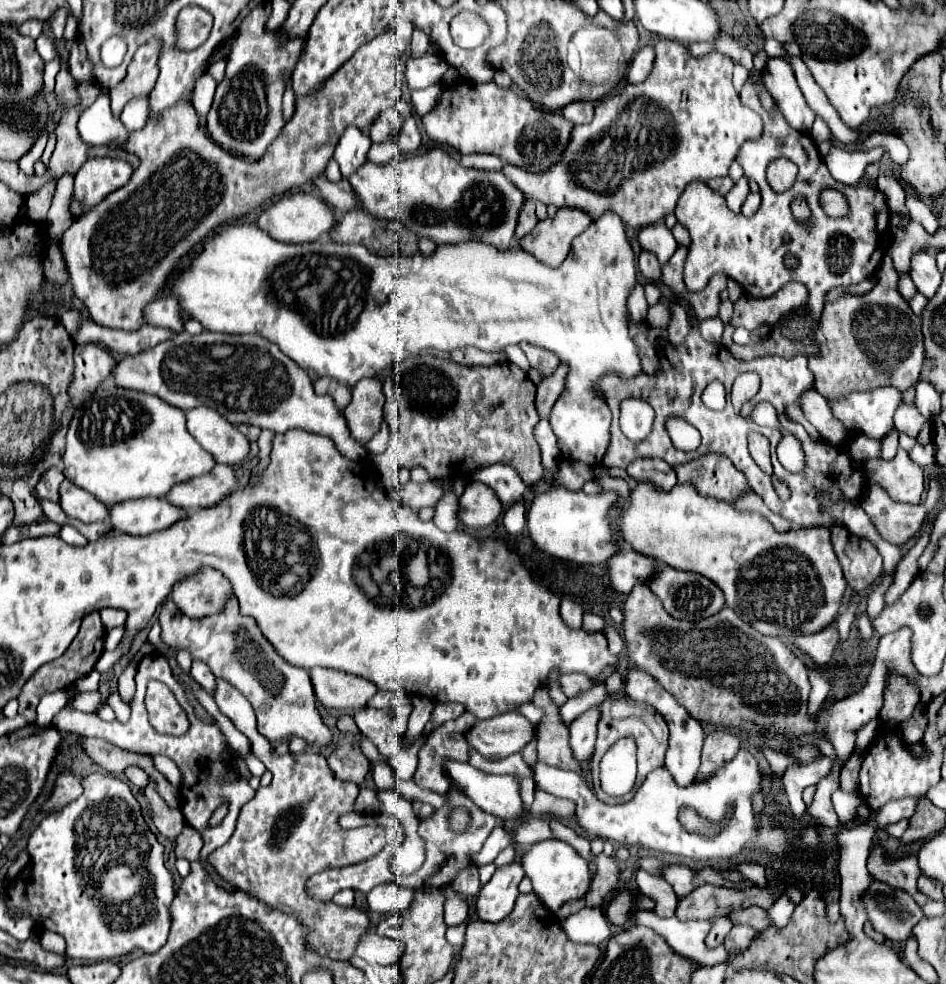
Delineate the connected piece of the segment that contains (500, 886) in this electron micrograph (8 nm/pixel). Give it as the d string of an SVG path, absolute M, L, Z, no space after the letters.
M510 863L492 875L492 879L482 887L476 901L478 917L492 917L492 921L502 921L514 909L518 897L518 885L524 879L524 869L520 863Z

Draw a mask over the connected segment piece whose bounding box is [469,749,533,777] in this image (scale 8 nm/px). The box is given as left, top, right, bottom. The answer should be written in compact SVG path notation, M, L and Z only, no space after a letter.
M471 749L469 763L486 773L514 774L523 777L533 777L533 772L523 760L521 753L506 757L506 759L489 761L484 759L478 752Z

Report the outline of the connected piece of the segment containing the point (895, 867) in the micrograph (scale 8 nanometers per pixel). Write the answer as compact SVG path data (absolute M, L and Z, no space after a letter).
M874 845L872 851L870 851L870 859L868 859L868 871L874 879L880 879L880 881L886 881L888 885L892 887L900 887L902 891L910 893L912 899L918 903L918 905L924 905L928 901L926 895L922 895L916 887L916 879L920 877L920 867L918 867L918 861L916 857L906 857L906 859L898 859L898 861L892 861L888 863L884 859L884 849L882 845Z

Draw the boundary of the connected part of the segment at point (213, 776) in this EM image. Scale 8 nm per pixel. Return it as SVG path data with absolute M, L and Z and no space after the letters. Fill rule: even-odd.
M150 653L146 655L140 665L138 665L138 673L136 673L136 693L134 693L134 699L130 703L132 707L132 715L130 715L130 721L128 723L119 723L117 720L107 722L102 721L96 713L78 713L70 707L64 707L58 715L56 715L52 721L52 724L56 729L60 731L72 731L72 733L80 733L80 735L86 735L86 737L100 737L100 739L106 739L113 745L118 745L122 749L140 749L142 753L150 753L150 755L166 755L170 757L182 771L182 795L184 795L184 805L182 805L182 815L184 819L202 835L204 839L204 847L202 847L202 861L214 851L228 843L228 839L232 837L232 831L236 829L236 819L238 819L238 813L242 809L242 805L246 805L252 797L254 797L254 789L248 785L248 781L240 779L240 781L234 781L234 783L226 783L226 785L220 785L218 783L218 777L228 771L228 761L230 761L230 751L228 751L228 743L224 739L224 735L220 733L218 725L216 723L204 723L200 721L196 715L194 715L194 709L190 707L188 699L184 697L184 691L182 687L176 683L176 679L172 677L170 673L170 665L168 661L158 655L158 653ZM150 679L158 679L162 683L166 683L170 687L170 691L176 695L180 707L186 711L188 715L188 721L190 721L190 729L180 735L180 737L172 737L172 735L160 735L158 731L152 729L152 725L148 723L148 713L146 713L146 707L144 707L144 695L146 695L146 683ZM214 793L220 793L222 801L228 801L228 815L224 817L224 821L210 829L208 827L208 821L206 821L206 815L204 815L204 809L214 809Z

